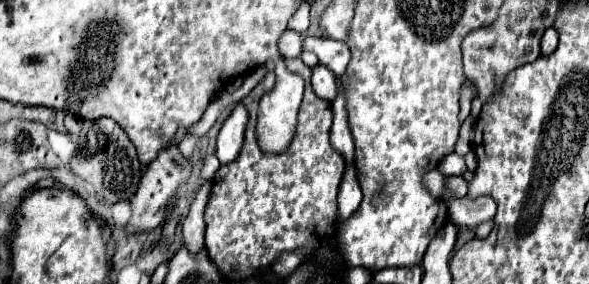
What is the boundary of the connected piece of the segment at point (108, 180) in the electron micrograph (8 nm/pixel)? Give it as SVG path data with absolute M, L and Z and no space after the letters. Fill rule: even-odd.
M103 117L103 119L97 119L97 121L83 121L83 131L81 131L79 139L81 137L83 137L83 145L79 145L81 155L79 155L77 161L73 161L73 173L79 175L81 179L85 179L89 185L93 185L93 189L97 193L101 193L107 203L117 203L117 201L123 201L123 199L129 199L131 195L135 195L135 189L137 189L139 179L141 179L141 163L137 159L133 143L125 135L125 131L113 119Z

